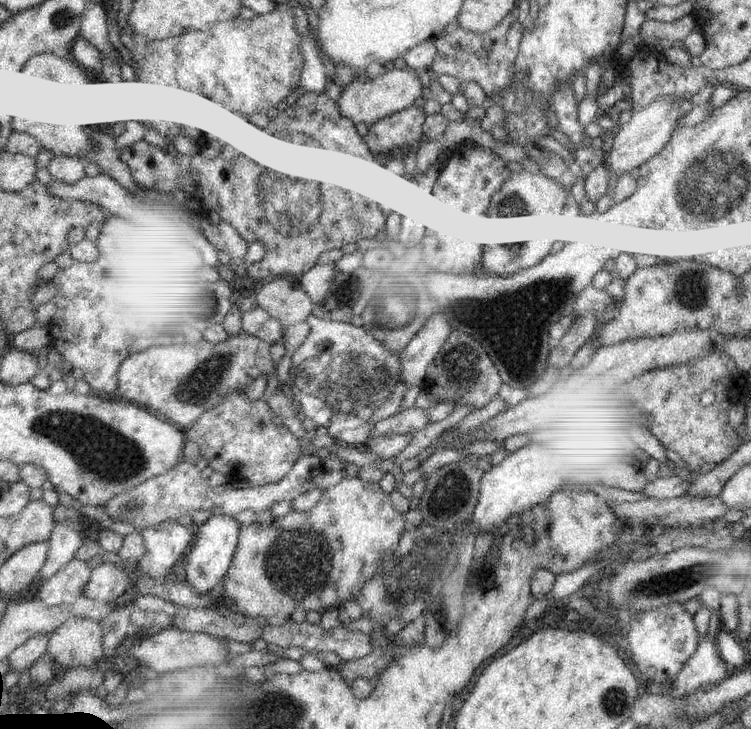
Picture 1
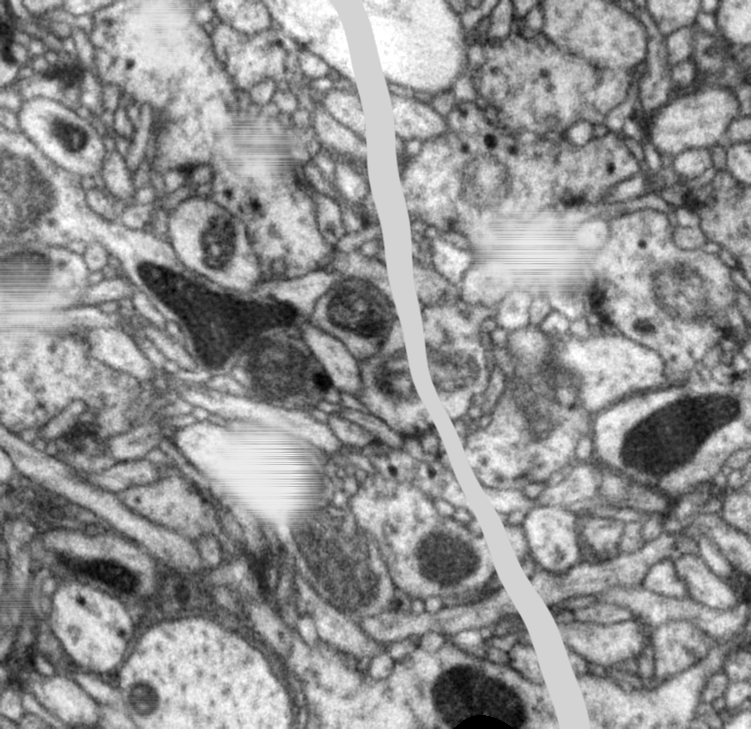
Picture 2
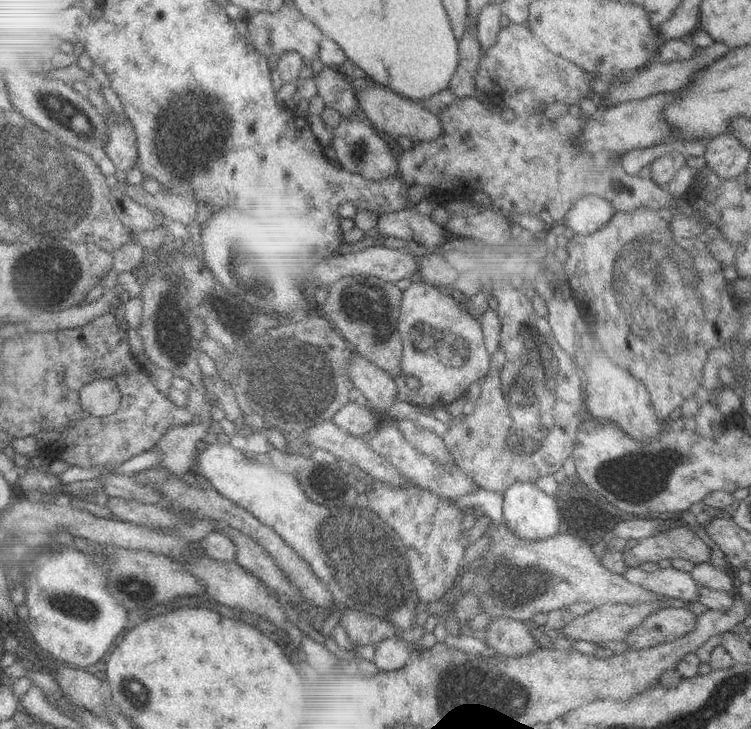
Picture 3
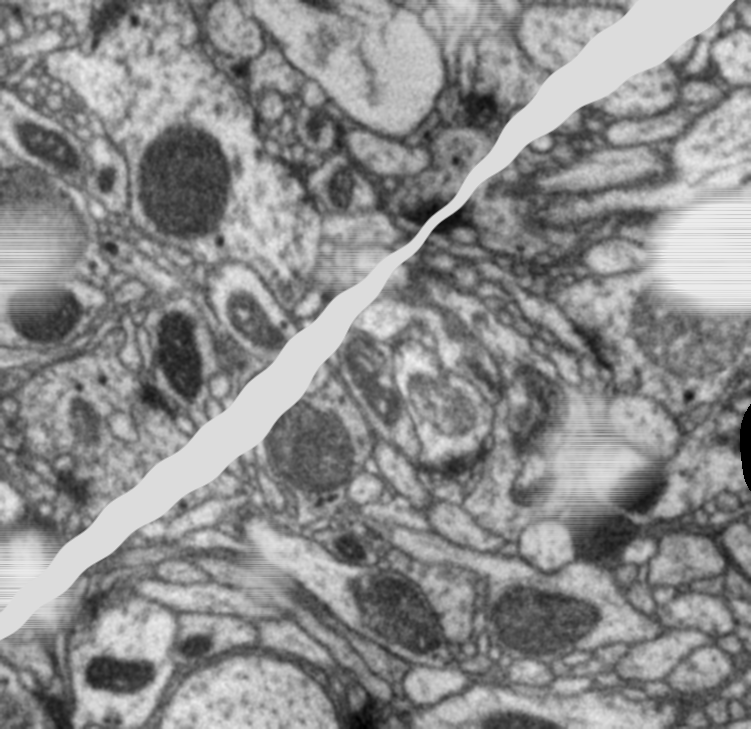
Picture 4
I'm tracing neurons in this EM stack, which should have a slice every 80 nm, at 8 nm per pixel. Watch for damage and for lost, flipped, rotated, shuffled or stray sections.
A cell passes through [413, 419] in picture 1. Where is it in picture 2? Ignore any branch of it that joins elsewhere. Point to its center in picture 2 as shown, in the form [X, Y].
[384, 436]

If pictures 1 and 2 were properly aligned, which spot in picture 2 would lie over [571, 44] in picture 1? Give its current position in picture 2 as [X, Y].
[155, 54]

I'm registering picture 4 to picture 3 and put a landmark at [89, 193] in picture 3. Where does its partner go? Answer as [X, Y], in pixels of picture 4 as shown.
[86, 238]

